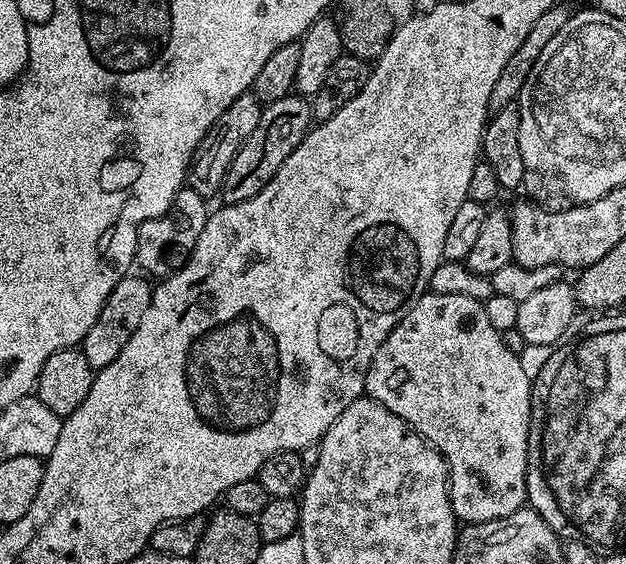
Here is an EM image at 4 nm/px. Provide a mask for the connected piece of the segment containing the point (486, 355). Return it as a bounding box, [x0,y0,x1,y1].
[365,291,533,523]

